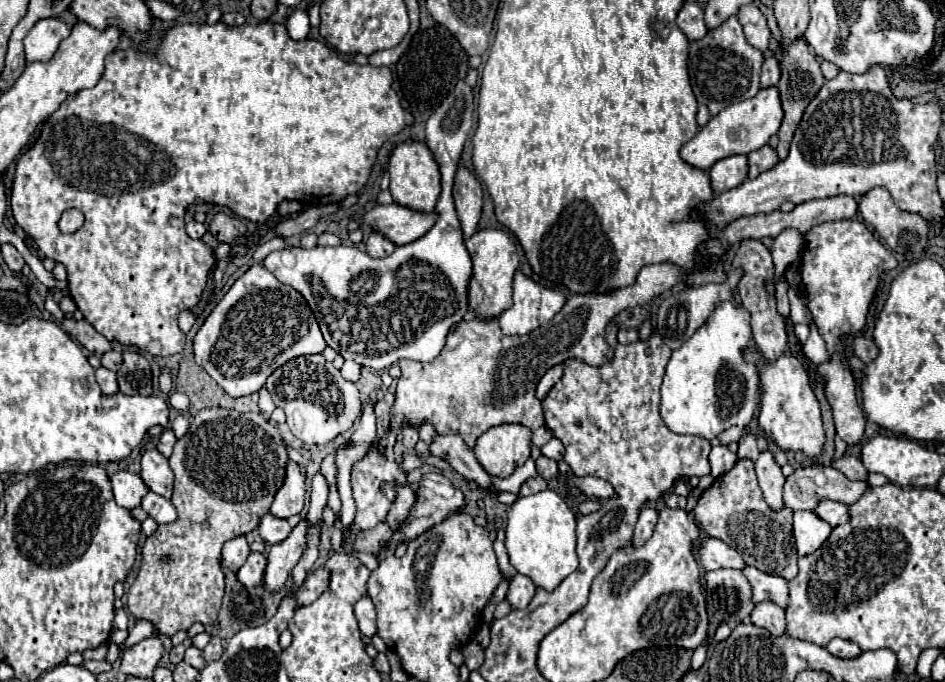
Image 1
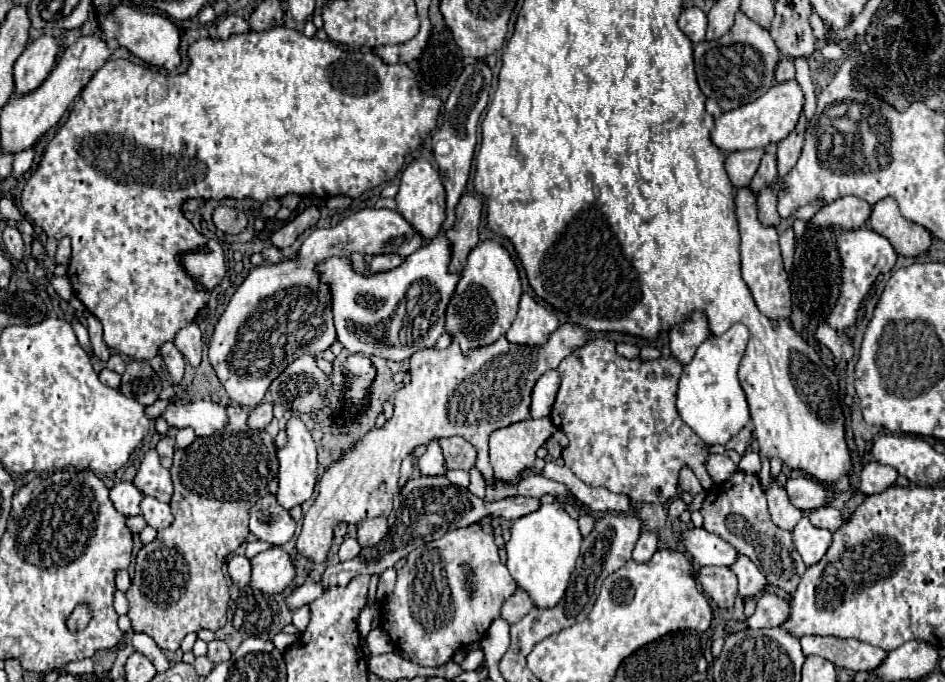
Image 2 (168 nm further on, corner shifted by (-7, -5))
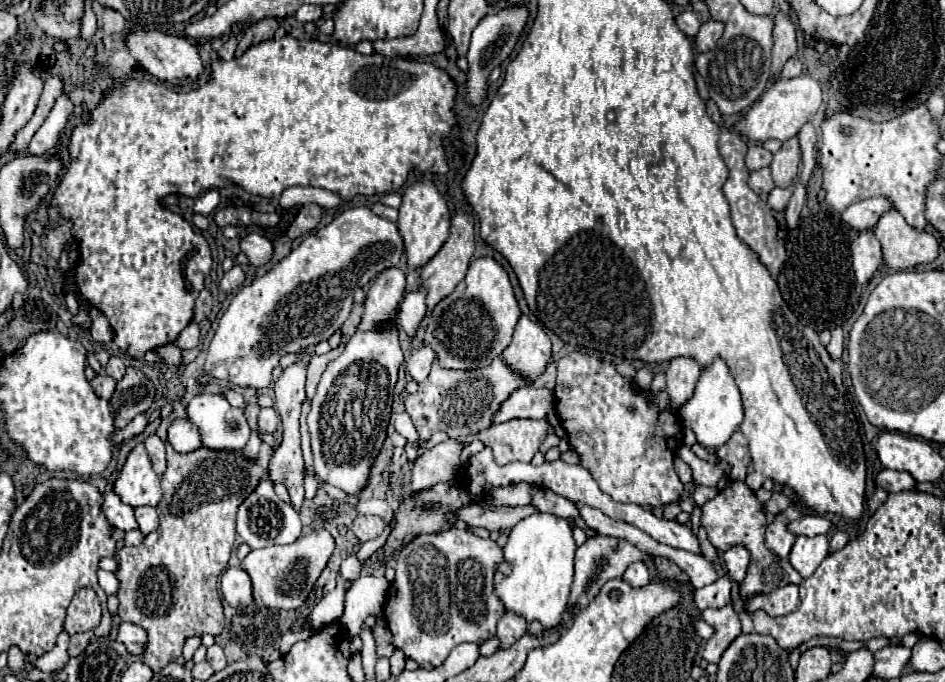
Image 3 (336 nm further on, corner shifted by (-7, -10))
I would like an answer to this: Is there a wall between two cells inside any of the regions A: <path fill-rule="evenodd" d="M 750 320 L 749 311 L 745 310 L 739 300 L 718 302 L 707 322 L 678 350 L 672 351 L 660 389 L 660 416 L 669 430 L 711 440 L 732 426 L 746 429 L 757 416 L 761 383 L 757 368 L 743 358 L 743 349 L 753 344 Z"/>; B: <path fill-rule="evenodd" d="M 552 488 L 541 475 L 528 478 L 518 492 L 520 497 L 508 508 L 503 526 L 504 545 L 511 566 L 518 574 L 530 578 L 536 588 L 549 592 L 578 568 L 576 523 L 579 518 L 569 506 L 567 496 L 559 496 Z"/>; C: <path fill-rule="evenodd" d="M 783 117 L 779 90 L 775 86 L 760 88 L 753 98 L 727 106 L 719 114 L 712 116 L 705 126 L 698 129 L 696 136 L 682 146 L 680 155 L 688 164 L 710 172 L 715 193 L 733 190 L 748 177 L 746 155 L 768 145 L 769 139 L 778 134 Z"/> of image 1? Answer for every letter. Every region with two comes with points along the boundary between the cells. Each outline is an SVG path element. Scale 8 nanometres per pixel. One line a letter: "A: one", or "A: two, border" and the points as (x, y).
A: one
B: two, border (549, 486), (535, 493), (520, 497)
C: two, border (745, 155), (734, 153), (721, 157), (707, 170)

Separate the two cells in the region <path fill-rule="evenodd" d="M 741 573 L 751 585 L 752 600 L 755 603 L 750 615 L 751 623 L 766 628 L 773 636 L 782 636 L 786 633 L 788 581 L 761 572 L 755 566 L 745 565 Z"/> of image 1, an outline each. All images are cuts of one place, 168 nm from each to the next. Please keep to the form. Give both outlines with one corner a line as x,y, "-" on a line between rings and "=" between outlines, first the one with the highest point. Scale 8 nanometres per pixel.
745,565
741,570
745,575
752,590
753,603
775,602
781,608
786,609
788,605
788,581
780,576
772,576
761,572
755,566
=
775,602
755,603
750,617
753,625
766,628
773,636
782,636
786,633
786,609

